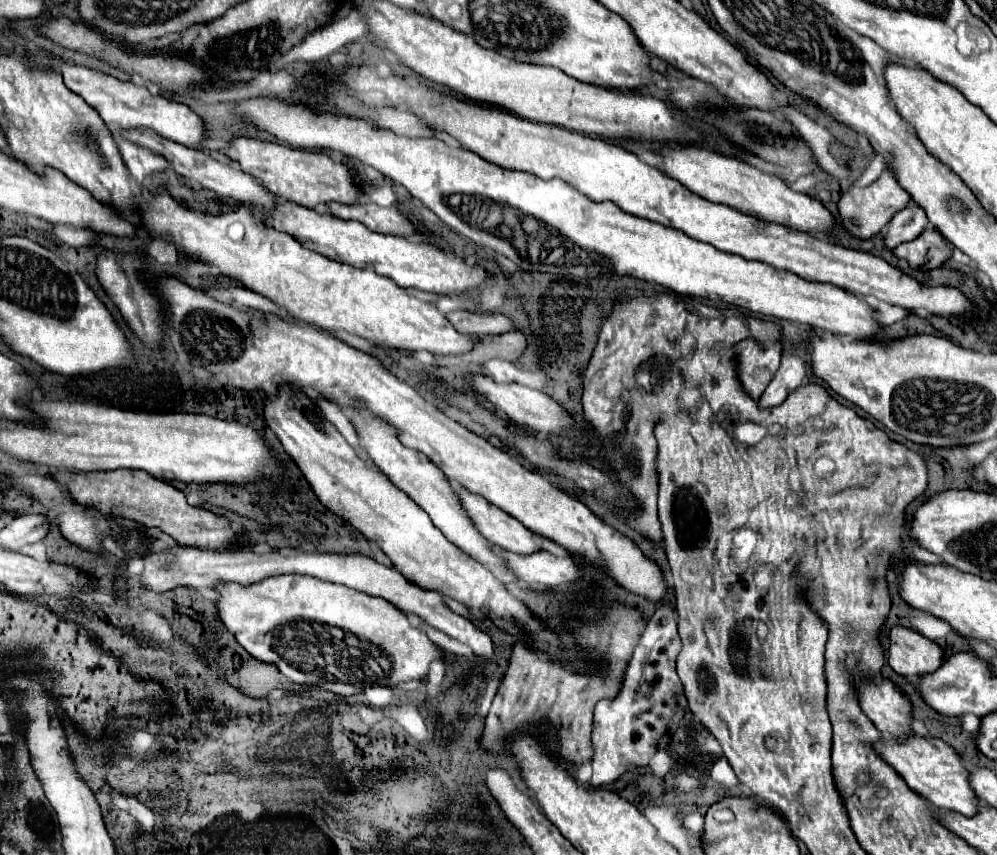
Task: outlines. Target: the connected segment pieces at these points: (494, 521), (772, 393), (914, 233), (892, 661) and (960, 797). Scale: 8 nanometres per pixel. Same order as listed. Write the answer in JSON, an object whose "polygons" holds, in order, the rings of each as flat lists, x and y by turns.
{"polygons":[[[461,488,457,492,457,498,481,536,487,538,491,544,521,556,541,550,537,544,533,544,533,532,529,528,525,528,517,518,509,516,501,508,487,502,483,496,471,494]],[[797,350,797,352,789,352,783,354,781,358,781,366,775,374,775,378,771,380,771,384,767,386,767,390,763,392,763,396,759,398,759,408,773,408,779,406,781,402,785,402,785,398,803,384,805,380,805,372,807,372,807,356]],[[915,206,915,210,905,208,905,210,897,212,897,214,891,218,891,222,887,224,887,230,885,230,885,234,883,234,885,246,887,246,889,250,893,250,895,246,917,238,917,236,923,232,925,224,927,224,925,212,923,212,919,206]],[[893,626,889,632,887,662,901,676,927,674,943,662,943,650,911,628]],[[909,736,909,740,893,740,893,738,883,738,875,750,881,754,887,764,891,764,899,776,907,782,911,790,927,798,933,806,939,810,951,810,959,812,963,816,975,816,979,812,981,800,977,800,977,794,973,788,969,788,969,770,963,766,961,756,945,744,943,740,937,738,923,738,923,736]]]}

